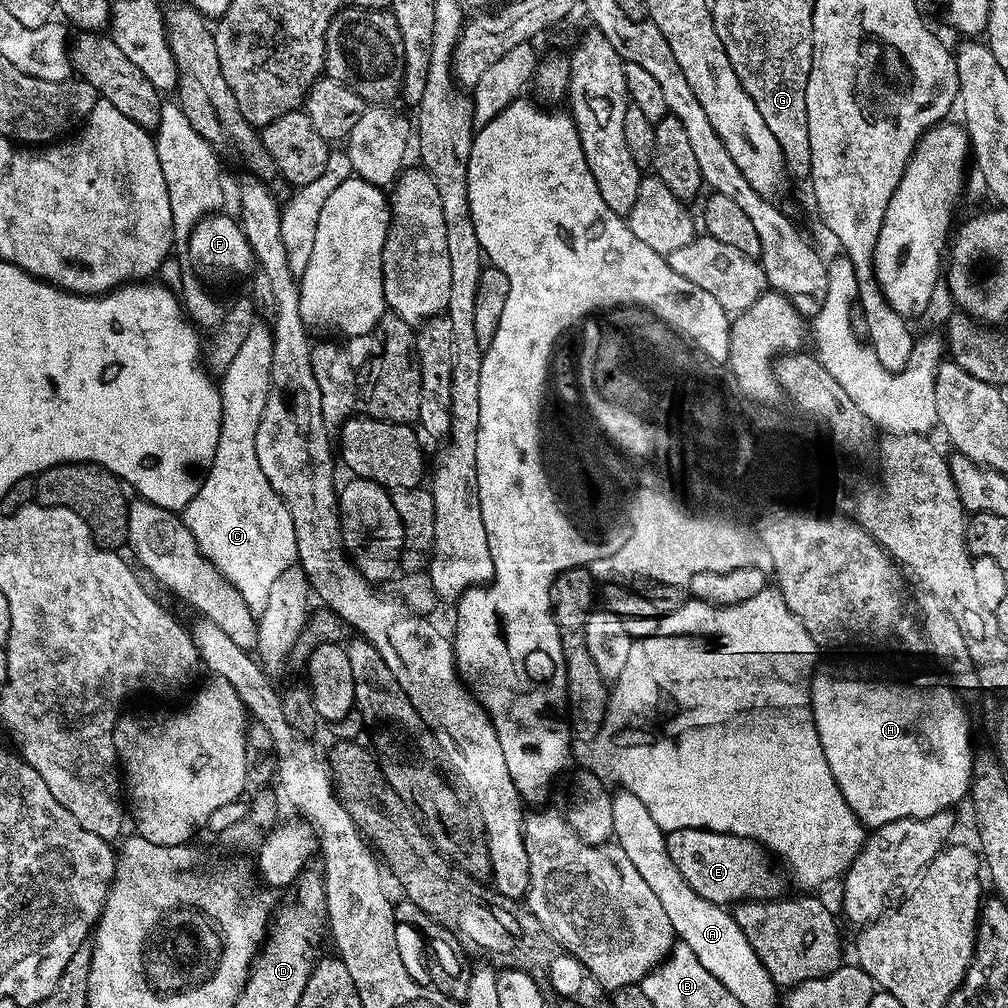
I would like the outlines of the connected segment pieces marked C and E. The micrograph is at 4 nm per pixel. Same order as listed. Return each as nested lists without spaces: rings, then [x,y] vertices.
[[[256,322],[219,381],[222,426],[218,446],[200,481],[198,494],[182,513],[184,525],[194,534],[201,556],[224,575],[253,614],[261,613],[266,606],[270,586],[278,576],[297,563],[290,510],[286,510],[274,486],[266,482],[266,474],[258,466],[258,450],[254,450],[254,434],[272,389],[273,362],[271,327]]]
[[[703,830],[667,833],[668,853],[682,878],[702,898],[721,906],[731,900],[760,900],[781,895],[780,880],[764,861],[765,849],[755,840]]]

